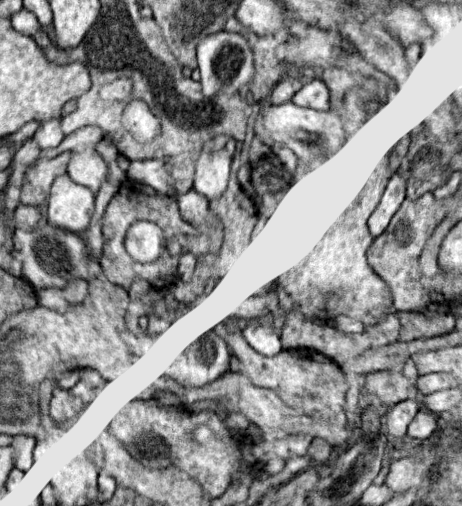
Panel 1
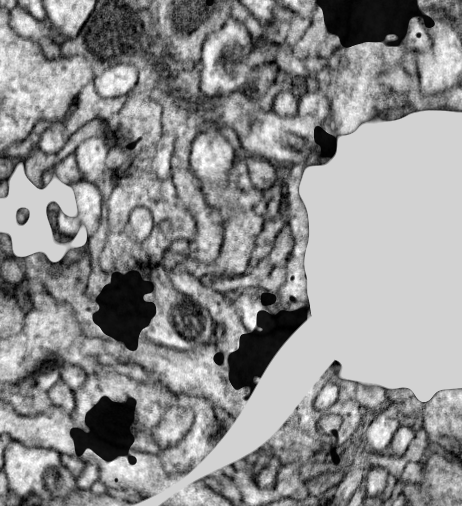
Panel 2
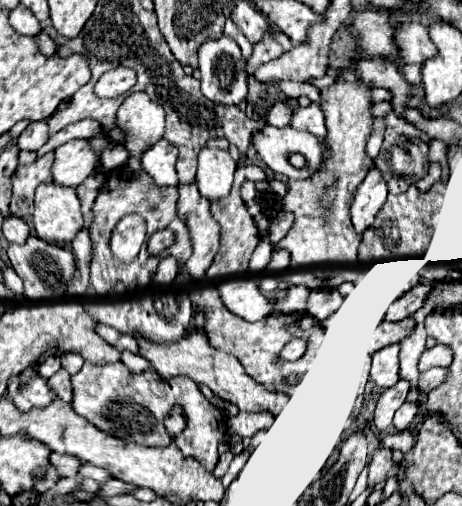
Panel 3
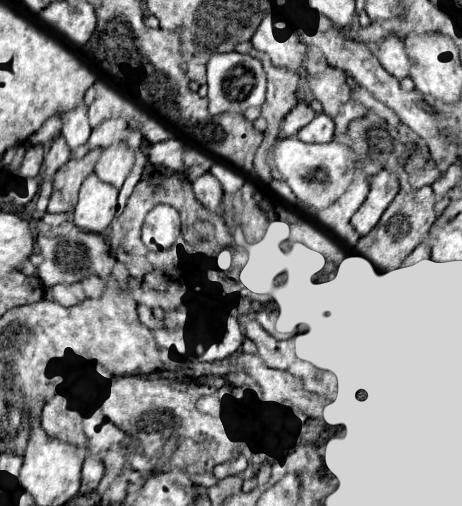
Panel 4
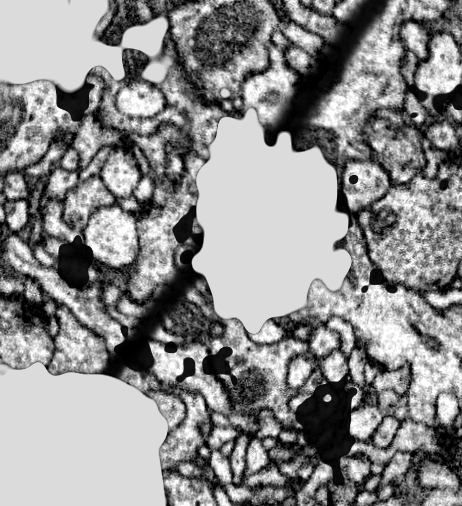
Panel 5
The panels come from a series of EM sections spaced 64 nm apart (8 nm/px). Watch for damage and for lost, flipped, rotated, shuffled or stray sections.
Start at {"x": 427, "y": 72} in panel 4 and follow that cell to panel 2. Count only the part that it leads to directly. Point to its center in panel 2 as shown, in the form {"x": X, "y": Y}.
{"x": 441, "y": 68}

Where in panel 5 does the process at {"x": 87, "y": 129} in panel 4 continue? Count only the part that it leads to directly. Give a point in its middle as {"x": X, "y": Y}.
{"x": 71, "y": 162}

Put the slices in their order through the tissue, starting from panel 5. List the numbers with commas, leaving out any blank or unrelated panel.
5, 2, 3, 1, 4

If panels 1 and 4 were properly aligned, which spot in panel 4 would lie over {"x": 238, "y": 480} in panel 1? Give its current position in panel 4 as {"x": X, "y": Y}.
{"x": 239, "y": 449}

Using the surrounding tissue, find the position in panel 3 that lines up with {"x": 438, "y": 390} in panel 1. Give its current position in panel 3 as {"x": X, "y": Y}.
{"x": 439, "y": 365}

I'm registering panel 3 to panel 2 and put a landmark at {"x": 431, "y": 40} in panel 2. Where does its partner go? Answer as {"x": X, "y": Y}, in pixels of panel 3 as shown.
{"x": 440, "y": 53}

